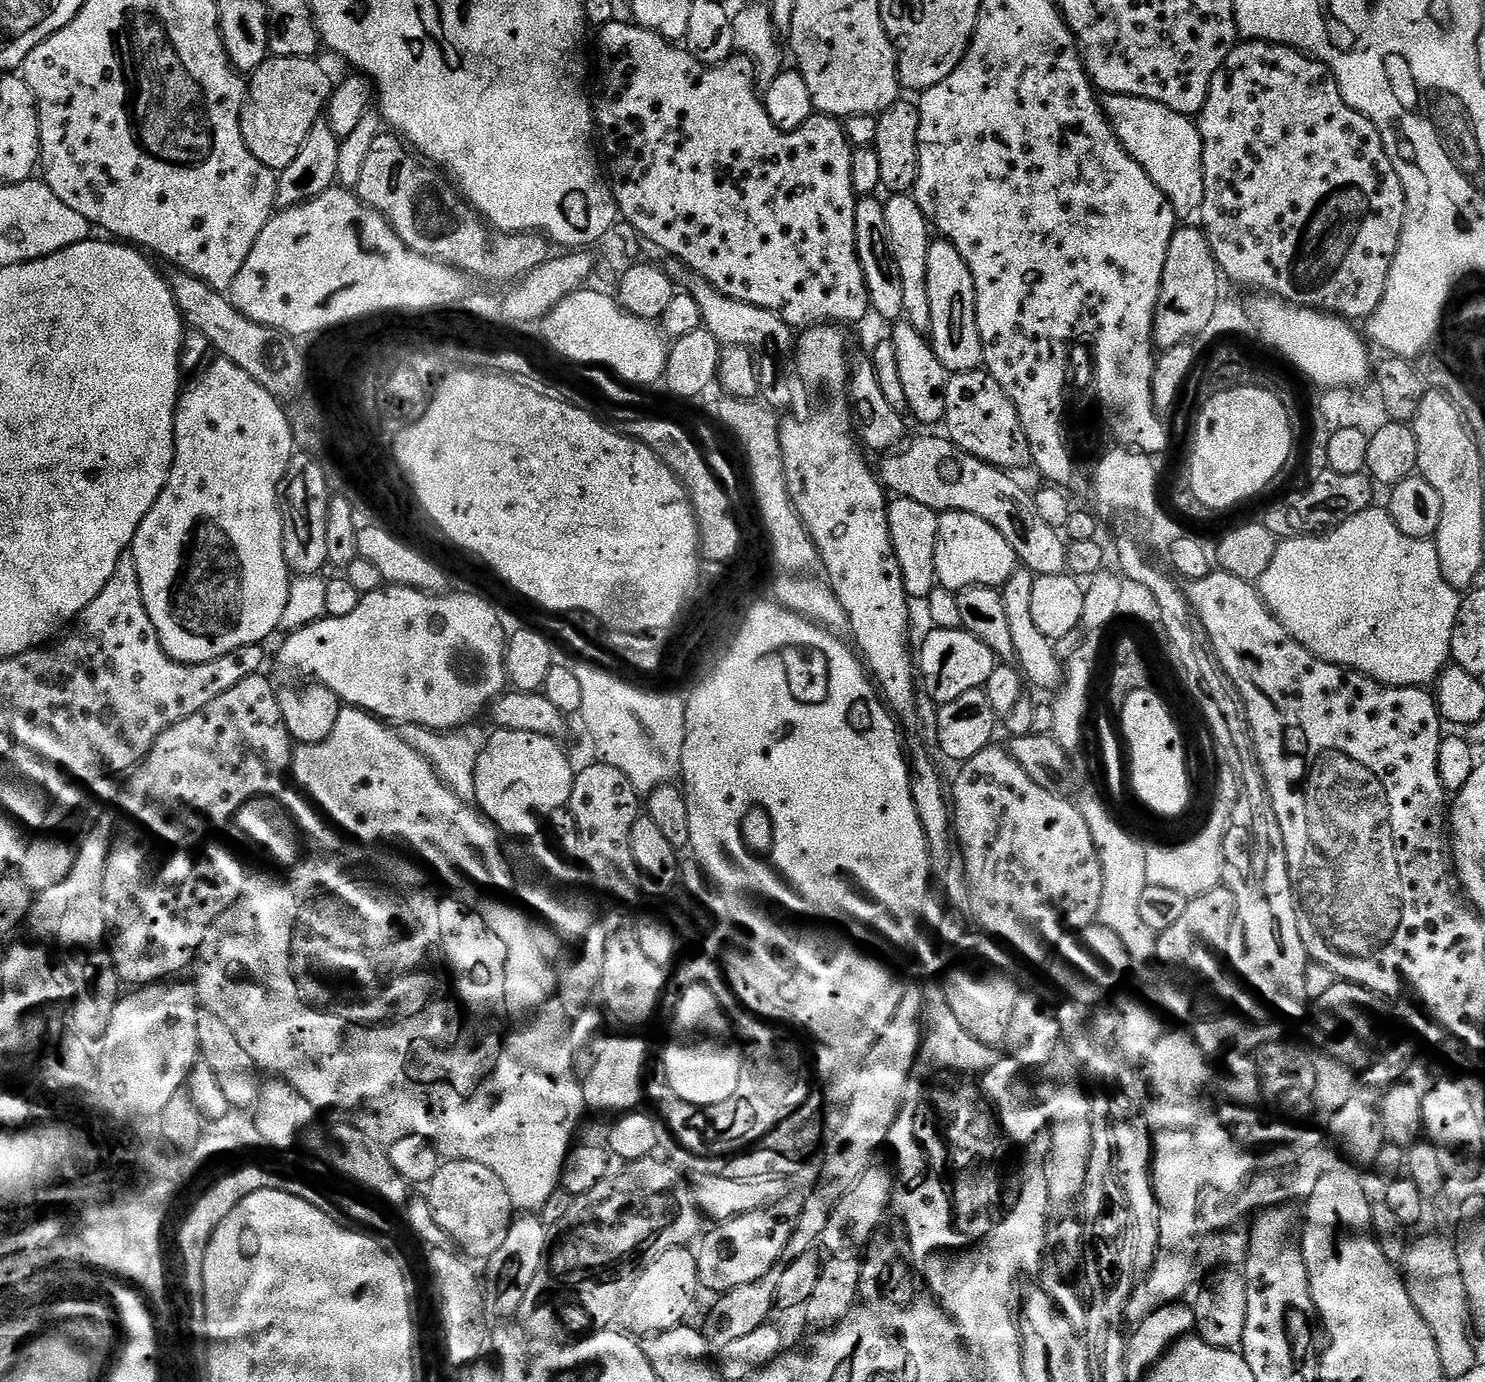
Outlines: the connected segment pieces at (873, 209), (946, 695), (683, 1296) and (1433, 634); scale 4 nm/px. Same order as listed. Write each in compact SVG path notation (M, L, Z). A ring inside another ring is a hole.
M875 195L862 196L857 199L854 210L854 230L856 231L856 253L860 259L862 274L866 278L871 311L877 312L884 320L899 321L904 314L902 278L898 274L898 266L892 263L890 226L886 226L883 199L877 198Z
M937 628L924 636L924 641L918 644L918 676L927 699L937 705L954 702L954 698L962 698L966 690L983 688L984 684L994 674L998 657L992 652L982 638L959 628Z
M691 1247L666 1250L666 1254L659 1256L641 1274L638 1282L634 1282L634 1290L630 1290L624 1303L623 1327L637 1337L647 1338L683 1325L689 1319L688 1311L693 1311L699 1288L700 1275L696 1269L696 1252Z
M1370 507L1323 536L1302 536L1294 540L1280 540L1266 574L1260 576L1258 587L1260 595L1268 604L1269 610L1278 618L1278 622L1282 622L1282 626L1286 626L1288 633L1302 646L1306 646L1306 650L1310 650L1326 662L1341 664L1343 668L1351 668L1366 674L1380 684L1404 686L1405 688L1428 686L1439 680L1440 673L1450 663L1452 631L1460 613L1461 593L1442 574L1442 566L1435 543L1432 540L1419 540L1402 534L1402 530L1398 530L1398 526L1383 507Z

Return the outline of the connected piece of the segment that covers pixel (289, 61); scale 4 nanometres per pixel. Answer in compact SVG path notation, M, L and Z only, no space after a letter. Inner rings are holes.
M269 55L247 81L244 108L240 111L242 138L250 154L267 168L282 170L290 166L298 150L302 150L310 126L325 111L334 84L328 81L323 66L316 62L307 56Z

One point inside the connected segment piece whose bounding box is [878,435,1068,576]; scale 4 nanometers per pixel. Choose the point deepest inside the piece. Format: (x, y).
(934, 471)

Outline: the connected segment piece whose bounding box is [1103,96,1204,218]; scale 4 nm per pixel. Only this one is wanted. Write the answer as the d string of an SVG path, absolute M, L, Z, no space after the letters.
M1108 96L1104 112L1120 139L1120 144L1150 174L1154 186L1166 194L1177 217L1195 217L1204 197L1202 172L1202 138L1200 129L1189 117L1178 114L1153 100L1137 96Z

